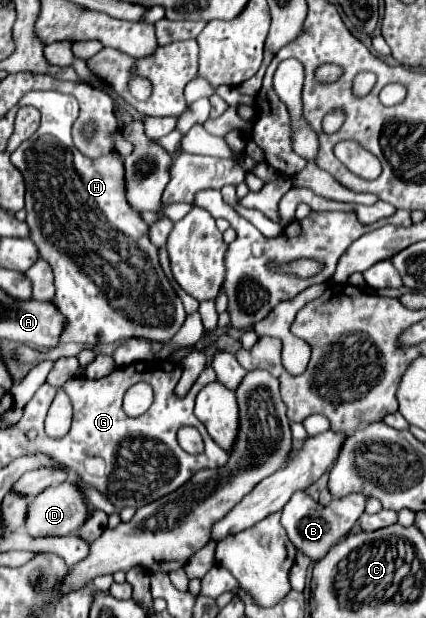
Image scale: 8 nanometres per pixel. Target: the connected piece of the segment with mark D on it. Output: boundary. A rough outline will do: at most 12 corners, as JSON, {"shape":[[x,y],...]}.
{"shape":[[65,482],[37,494],[25,530],[67,536],[87,516],[79,488]]}

